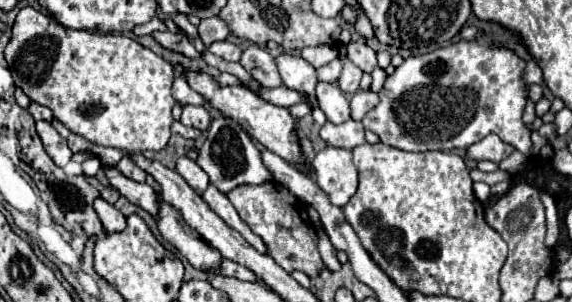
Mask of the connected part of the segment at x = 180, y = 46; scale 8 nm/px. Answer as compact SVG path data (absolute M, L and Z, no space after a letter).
M155 31L153 33L153 39L161 45L161 47L165 47L165 49L169 49L169 51L175 51L175 53L181 53L181 55L185 55L185 57L189 57L189 59L197 59L199 57L199 53L195 51L195 47L187 41L187 37L183 37L181 33L169 33L169 31Z

